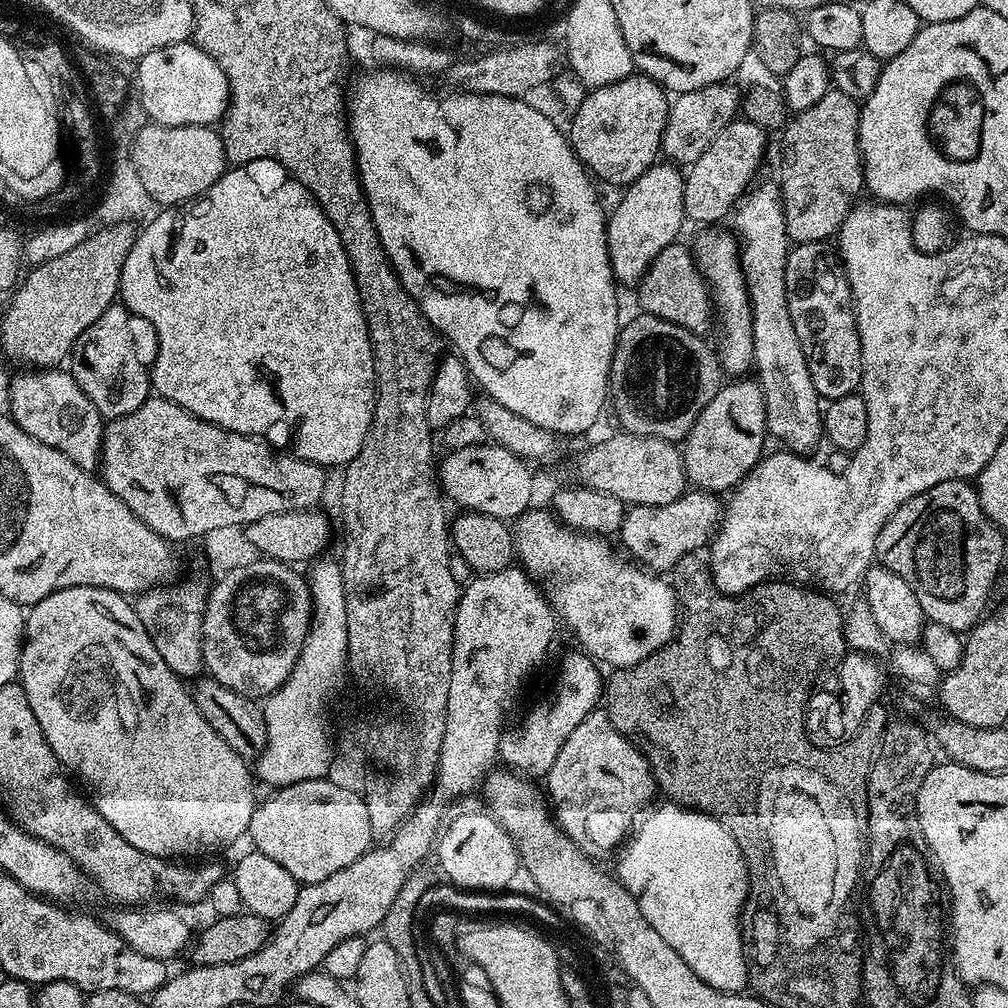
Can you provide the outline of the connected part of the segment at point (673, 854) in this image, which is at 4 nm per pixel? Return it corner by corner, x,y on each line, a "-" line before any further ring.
664,802
661,808
655,808
641,824
639,821
630,839
619,849
620,861
614,867
614,875
630,890
646,922
666,938
670,947
678,950
682,962
686,962
702,982
723,992
738,992
744,983
744,968
737,952
736,916
741,912
738,905
748,889
749,879
744,855
724,825
704,820
704,816
689,815
676,802

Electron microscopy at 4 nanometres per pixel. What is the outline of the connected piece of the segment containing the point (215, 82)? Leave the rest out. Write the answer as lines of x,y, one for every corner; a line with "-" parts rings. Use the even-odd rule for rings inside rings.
194,42
162,46
135,61
134,92
149,121
166,126
216,126
228,110
226,74

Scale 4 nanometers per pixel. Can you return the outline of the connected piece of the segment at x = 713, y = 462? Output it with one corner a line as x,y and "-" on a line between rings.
736,378
716,391
706,402
702,414
682,441
687,483
693,489
713,494
727,493
748,475
765,455
764,440
768,431
764,395
755,379

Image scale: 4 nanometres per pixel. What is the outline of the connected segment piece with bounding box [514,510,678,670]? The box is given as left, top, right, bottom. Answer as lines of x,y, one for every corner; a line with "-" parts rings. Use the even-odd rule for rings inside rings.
548,510
523,512
514,524
514,556
519,567
546,589
548,603
555,608
557,617
568,623
569,630
581,644
577,645
601,665
609,664
609,669
633,668
675,636
678,627
676,592
663,575
645,570
608,544
611,543
605,537
568,527

